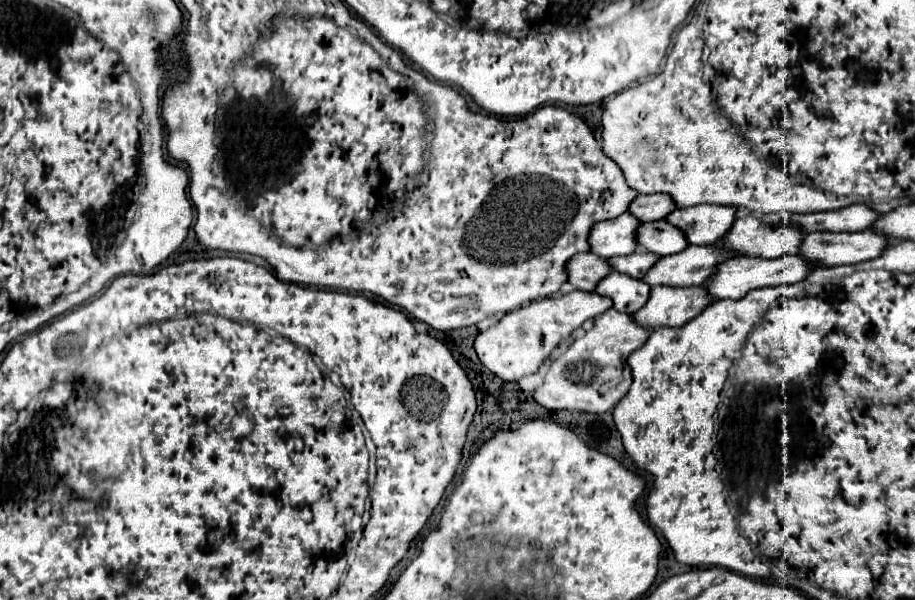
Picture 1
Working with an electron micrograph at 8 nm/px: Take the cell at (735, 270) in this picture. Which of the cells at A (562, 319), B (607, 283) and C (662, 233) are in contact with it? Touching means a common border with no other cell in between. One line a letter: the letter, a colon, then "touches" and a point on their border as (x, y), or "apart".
A: apart
B: apart
C: apart

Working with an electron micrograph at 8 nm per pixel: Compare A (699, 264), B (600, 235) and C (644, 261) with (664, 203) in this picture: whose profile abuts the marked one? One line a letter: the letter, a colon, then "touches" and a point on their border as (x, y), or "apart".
A: apart
B: touches (633, 216)
C: apart

